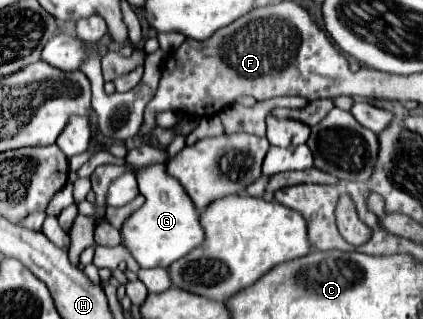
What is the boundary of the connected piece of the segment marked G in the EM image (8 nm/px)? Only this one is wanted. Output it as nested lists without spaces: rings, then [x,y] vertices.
[[[148,164],[142,168],[130,166],[138,178],[138,188],[146,202],[124,222],[122,236],[124,248],[142,268],[168,268],[172,262],[184,258],[204,242],[204,230],[200,226],[200,212],[182,184],[166,172],[166,164]]]

